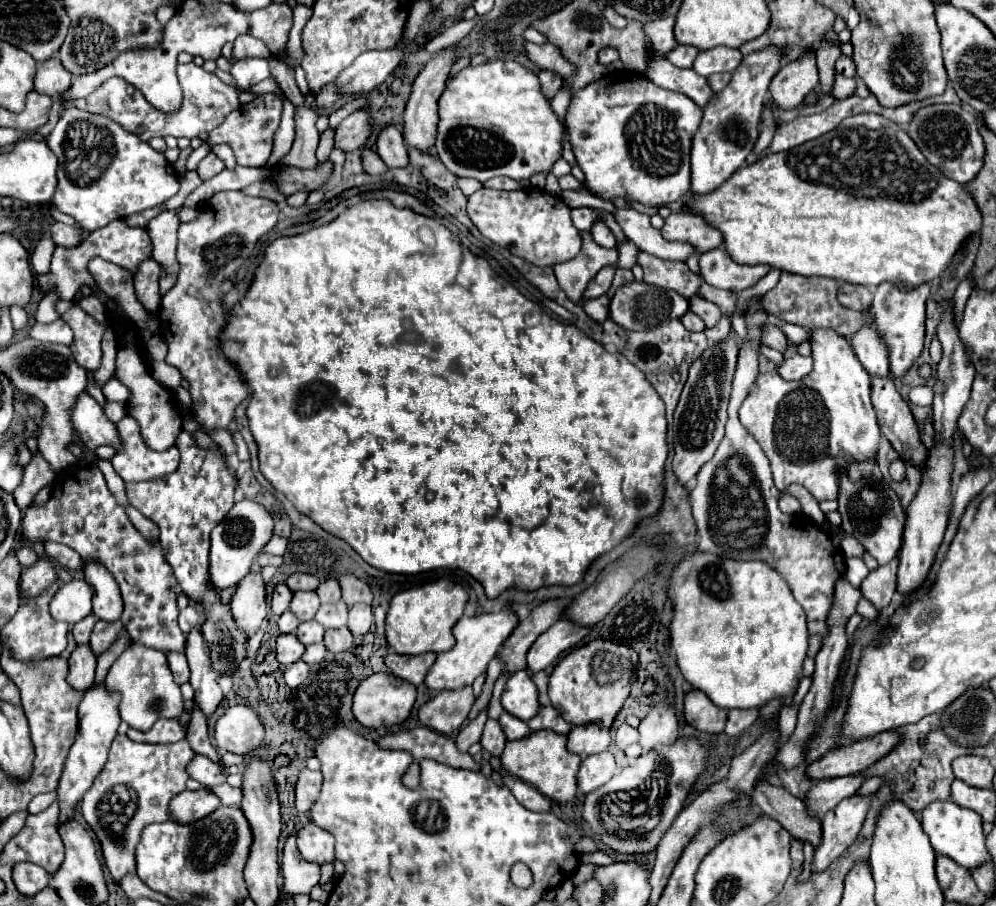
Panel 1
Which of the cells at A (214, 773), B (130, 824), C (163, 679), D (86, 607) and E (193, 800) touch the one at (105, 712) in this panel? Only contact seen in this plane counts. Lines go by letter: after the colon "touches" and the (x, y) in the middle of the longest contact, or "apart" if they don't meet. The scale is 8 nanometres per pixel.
A: apart
B: touches (102, 768)
C: touches (119, 699)
D: apart
E: apart

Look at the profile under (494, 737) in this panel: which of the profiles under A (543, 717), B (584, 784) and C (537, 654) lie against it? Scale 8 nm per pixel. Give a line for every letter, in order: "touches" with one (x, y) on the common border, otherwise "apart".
A: apart
B: apart
C: apart

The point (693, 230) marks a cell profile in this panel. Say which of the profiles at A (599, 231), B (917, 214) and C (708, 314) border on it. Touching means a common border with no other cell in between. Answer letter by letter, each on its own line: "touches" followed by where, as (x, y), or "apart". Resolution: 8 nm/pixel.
A: apart
B: touches (708, 223)
C: apart

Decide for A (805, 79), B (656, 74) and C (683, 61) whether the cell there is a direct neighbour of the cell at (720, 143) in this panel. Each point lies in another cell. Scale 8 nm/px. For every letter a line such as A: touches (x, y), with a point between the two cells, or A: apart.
A: touches (774, 75)
B: touches (709, 101)
C: apart

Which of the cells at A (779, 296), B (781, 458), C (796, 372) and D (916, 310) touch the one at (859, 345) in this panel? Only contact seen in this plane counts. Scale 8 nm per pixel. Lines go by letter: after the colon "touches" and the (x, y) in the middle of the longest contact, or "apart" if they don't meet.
A: touches (860, 329)
B: touches (859, 361)
C: apart
D: touches (885, 346)

